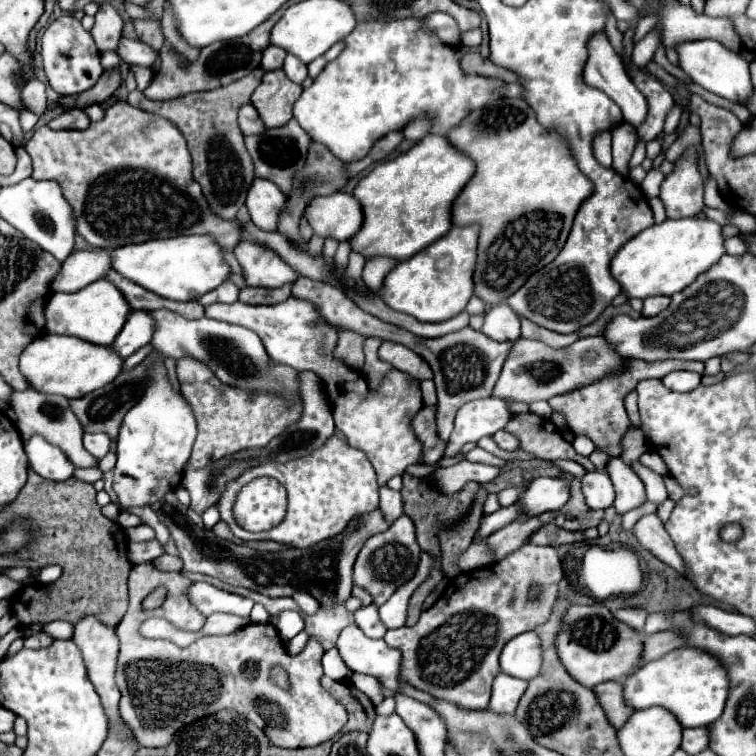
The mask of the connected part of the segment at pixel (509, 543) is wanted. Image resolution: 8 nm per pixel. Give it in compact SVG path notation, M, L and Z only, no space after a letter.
M534 517L534 519L526 519L526 521L516 521L516 523L510 523L506 525L504 529L492 533L488 539L476 539L478 543L488 543L496 555L496 561L502 559L508 551L514 551L518 549L520 545L528 543L530 537L542 527L544 523Z

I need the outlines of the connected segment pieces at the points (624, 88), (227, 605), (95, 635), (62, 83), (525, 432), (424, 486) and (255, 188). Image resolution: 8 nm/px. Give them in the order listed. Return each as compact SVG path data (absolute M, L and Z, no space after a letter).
M596 31L590 39L588 39L588 61L584 67L584 81L590 87L596 87L600 91L604 91L614 103L618 103L618 107L624 113L624 121L628 121L630 125L638 127L642 123L642 119L646 117L646 99L644 95L634 87L634 83L630 83L622 59L618 55L618 51L612 47L606 31Z
M194 583L190 587L190 595L192 595L190 597L192 603L206 617L212 615L212 613L216 613L216 611L246 617L246 615L250 615L250 609L254 605L254 601L248 599L248 597L222 591L218 587L214 587L214 585L208 585L208 583Z
M86 617L82 619L76 627L74 627L74 637L72 641L78 645L80 653L82 653L82 659L86 663L86 669L88 669L88 677L96 689L96 693L100 695L102 699L102 707L106 711L106 717L108 717L108 727L110 731L116 731L122 739L134 739L130 727L120 719L120 711L118 711L118 701L120 701L120 691L116 687L116 681L114 681L114 673L116 673L116 655L118 655L118 639L114 635L114 627L106 627L102 625L100 621L96 621L94 617Z
M72 15L58 17L56 21L50 23L50 27L42 35L40 55L44 59L44 71L46 71L48 83L60 95L76 95L94 87L104 71L100 65L100 53L94 45L92 35Z
M532 411L514 413L510 423L504 427L508 433L518 435L520 445L526 453L532 453L536 459L556 461L556 459L572 459L586 467L586 471L594 471L596 467L584 455L578 455L574 447L562 437L556 425L550 419L544 419Z
M404 473L402 479L404 479L404 487L402 487L400 493L402 493L402 499L404 499L404 513L410 515L416 521L414 525L416 525L416 537L418 537L420 547L424 551L428 551L432 557L438 559L440 545L438 545L438 539L436 539L436 529L444 525L454 524L466 515L472 506L474 497L476 497L478 483L466 483L462 491L452 493L452 495L444 495L438 487L434 487L432 483L426 483L422 477L414 477L410 473Z
M262 177L254 179L246 195L246 207L252 221L260 229L264 231L276 229L278 211L282 209L282 203L284 203L284 193L272 181L262 179Z

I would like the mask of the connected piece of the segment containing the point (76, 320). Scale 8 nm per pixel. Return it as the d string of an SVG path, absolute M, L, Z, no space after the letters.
M106 279L94 281L76 293L54 293L44 309L46 333L70 335L94 345L110 345L128 317L128 303L122 293Z

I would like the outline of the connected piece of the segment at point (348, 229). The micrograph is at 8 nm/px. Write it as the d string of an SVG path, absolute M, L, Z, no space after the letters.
M338 191L326 197L314 197L304 209L304 219L310 223L314 235L346 241L360 229L362 209L352 195Z

